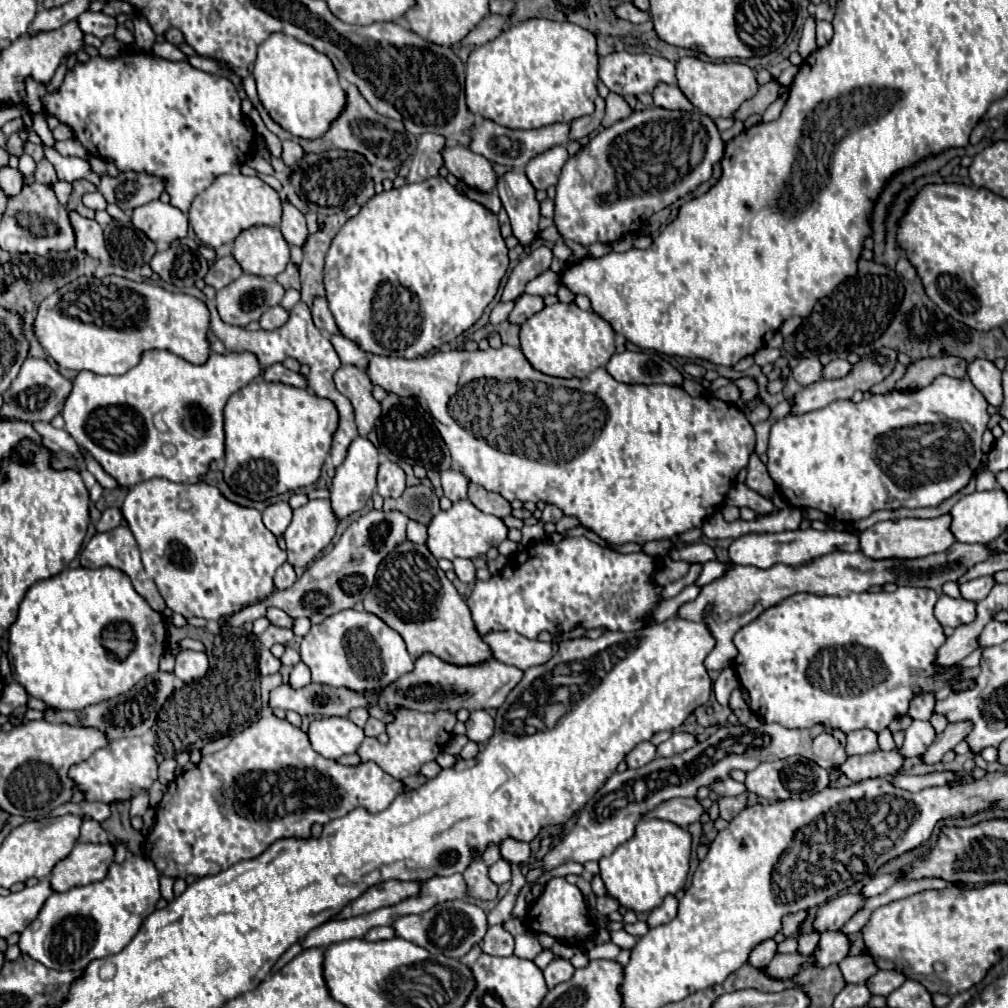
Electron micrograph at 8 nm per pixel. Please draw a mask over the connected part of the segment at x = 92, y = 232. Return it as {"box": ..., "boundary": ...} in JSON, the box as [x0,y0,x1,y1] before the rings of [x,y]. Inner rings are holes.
{"box":[70,213,110,263],"boundary":[[[70,213],[70,221],[72,221],[72,227],[76,229],[76,249],[80,249],[82,253],[86,253],[92,259],[110,263],[102,227],[96,221],[86,219],[78,213]]]}

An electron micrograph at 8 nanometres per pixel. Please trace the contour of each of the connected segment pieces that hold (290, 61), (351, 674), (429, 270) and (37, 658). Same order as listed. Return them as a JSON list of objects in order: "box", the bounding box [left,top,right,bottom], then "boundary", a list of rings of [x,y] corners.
[{"box":[252,33,344,137],"boundary":[[[272,33],[258,47],[252,75],[256,79],[258,97],[268,109],[270,117],[294,137],[322,137],[324,129],[328,129],[328,125],[336,119],[336,113],[340,113],[344,107],[344,91],[330,59],[318,53],[314,47],[284,33]]]},{"box":[300,609,414,695],"boundary":[[[356,609],[338,611],[322,623],[312,625],[302,639],[300,657],[310,667],[314,683],[346,687],[360,695],[382,693],[388,685],[414,669],[414,661],[408,655],[402,637],[388,629],[376,615]]]},{"box":[324,177,508,359],"boundary":[[[430,177],[426,181],[420,183],[406,183],[398,189],[390,189],[390,191],[382,191],[380,195],[374,195],[356,217],[348,219],[344,223],[344,227],[338,231],[338,235],[334,237],[328,253],[326,253],[326,267],[324,267],[324,287],[326,287],[326,299],[330,303],[330,311],[336,319],[336,325],[340,329],[340,333],[344,337],[348,337],[350,341],[354,341],[362,351],[368,353],[376,353],[376,355],[386,355],[386,357],[402,357],[402,359],[416,359],[422,357],[426,353],[430,353],[432,349],[438,349],[444,343],[450,343],[452,339],[456,339],[460,333],[464,333],[466,329],[470,329],[484,313],[484,309],[488,307],[488,303],[496,297],[498,287],[502,277],[508,271],[508,247],[500,235],[500,225],[498,225],[498,217],[488,211],[486,207],[482,207],[476,201],[470,201],[466,195],[458,193],[446,177]]]},{"box":[8,567,166,711],"boundary":[[[78,567],[78,569],[64,569],[64,573],[58,573],[56,577],[48,579],[48,581],[38,581],[36,585],[32,585],[24,597],[24,601],[20,603],[20,613],[16,623],[10,627],[8,631],[8,659],[14,671],[14,681],[18,681],[30,697],[42,699],[46,705],[50,705],[52,709],[64,711],[64,709],[84,709],[86,705],[94,705],[118,695],[128,693],[128,689],[132,689],[136,685],[136,681],[144,679],[150,673],[158,671],[158,661],[166,651],[166,623],[162,619],[162,615],[158,611],[154,611],[134,589],[130,583],[130,577],[114,567],[100,567],[100,569],[86,569],[86,567]]]}]

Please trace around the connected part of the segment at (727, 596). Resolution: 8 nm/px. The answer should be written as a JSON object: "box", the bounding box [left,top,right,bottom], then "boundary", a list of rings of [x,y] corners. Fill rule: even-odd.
{"box":[678,543,994,671],"boundary":[[[954,543],[948,551],[936,553],[932,557],[920,557],[916,561],[868,561],[860,551],[856,553],[828,553],[816,561],[790,567],[790,565],[772,565],[770,569],[758,569],[752,565],[730,565],[728,573],[708,585],[702,587],[696,601],[686,603],[680,607],[678,617],[690,621],[706,621],[714,639],[716,647],[706,657],[706,669],[720,671],[728,667],[736,657],[736,647],[732,645],[734,633],[756,619],[764,609],[784,601],[784,597],[796,593],[812,593],[812,595],[850,595],[850,593],[864,593],[870,587],[880,587],[884,583],[896,585],[912,585],[912,587],[928,587],[940,591],[940,587],[948,581],[958,581],[972,565],[988,559],[994,553],[988,553],[984,545],[966,545]],[[706,605],[714,605],[714,609],[704,615]]]}

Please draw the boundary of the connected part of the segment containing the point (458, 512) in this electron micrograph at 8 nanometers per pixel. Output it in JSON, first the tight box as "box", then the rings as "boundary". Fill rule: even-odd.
{"box":[426,499,508,561],"boundary":[[[462,499],[454,503],[448,511],[440,511],[432,517],[428,525],[426,547],[436,559],[450,559],[450,561],[454,561],[456,557],[474,559],[484,555],[490,547],[498,547],[506,539],[506,535],[508,535],[508,527],[502,523],[502,519],[482,513],[468,499]]]}

